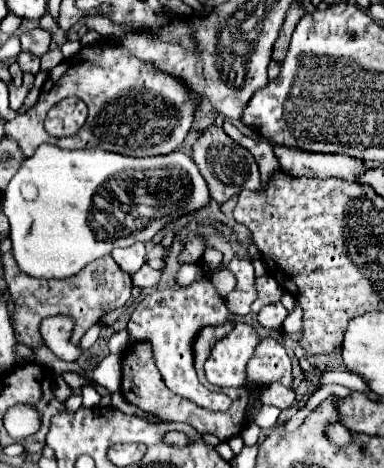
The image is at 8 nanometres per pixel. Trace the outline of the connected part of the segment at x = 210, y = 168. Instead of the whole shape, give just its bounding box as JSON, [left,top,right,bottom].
[193,125,261,203]

